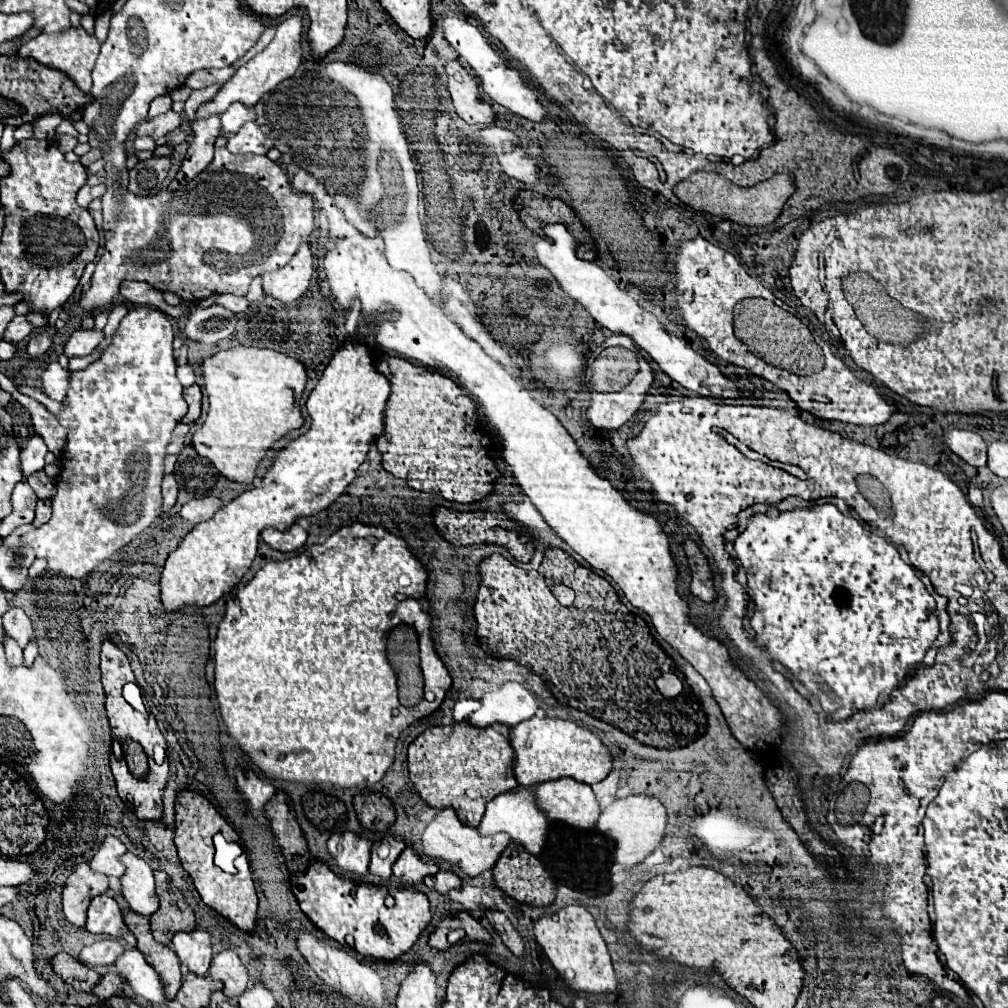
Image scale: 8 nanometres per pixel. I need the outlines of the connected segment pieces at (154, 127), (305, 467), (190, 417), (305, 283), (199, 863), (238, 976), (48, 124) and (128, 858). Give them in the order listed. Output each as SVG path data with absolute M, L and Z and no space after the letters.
M169 110L169 112L161 114L161 116L157 116L157 118L151 118L151 120L141 122L141 124L137 126L137 130L135 130L135 136L153 136L153 138L161 138L161 136L173 132L173 130L181 124L183 118L185 118L185 112L175 114L173 110Z
M347 338L343 348L335 352L329 366L325 368L321 380L307 400L307 410L311 416L311 428L301 438L293 440L289 448L279 450L273 466L267 470L261 488L247 490L239 494L233 502L215 512L207 522L193 526L193 530L179 542L177 550L169 554L161 572L161 604L165 612L177 612L183 606L211 606L233 586L237 586L243 574L249 570L253 558L257 556L259 534L263 528L287 530L299 516L311 516L333 504L345 488L355 480L357 468L365 462L371 442L383 432L385 424L385 404L389 398L389 380L375 368L369 348L357 338Z
M193 384L193 386L189 386L189 388L183 390L183 396L185 396L187 404L189 404L189 412L187 412L187 416L185 416L183 422L185 424L191 424L201 414L201 388L197 384Z
M305 242L285 268L263 274L263 290L281 302L293 302L307 292L313 270L313 254Z
M191 790L177 792L173 842L177 846L181 866L191 876L197 892L201 894L207 906L229 918L237 928L253 932L257 916L257 894L255 894L255 884L251 880L251 872L249 868L239 868L237 874L227 874L213 864L213 836L217 832L223 832L227 840L237 840L237 832L229 826L229 822L215 810L215 806L205 796Z
M221 950L209 968L213 980L221 980L225 984L223 994L227 998L237 998L247 988L247 968L241 964L239 956L233 950Z
M49 114L43 116L41 120L37 120L33 124L33 138L35 140L53 140L55 138L55 128L61 124L61 116L59 114Z
M125 852L121 856L121 862L127 868L125 874L121 876L121 894L133 912L149 918L159 908L153 870L149 868L149 864L143 858L139 858L131 852Z

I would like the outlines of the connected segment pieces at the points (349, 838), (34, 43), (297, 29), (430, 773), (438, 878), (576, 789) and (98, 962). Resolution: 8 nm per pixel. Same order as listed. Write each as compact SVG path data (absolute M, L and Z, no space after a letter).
M355 832L333 834L329 840L329 852L345 874L353 878L361 878L363 874L367 874L371 852L371 842L367 836Z
M71 26L71 28L67 28L63 32L55 32L55 34L39 34L37 38L25 42L19 48L19 56L23 56L23 58L31 56L45 66L63 70L67 76L71 76L75 80L75 84L79 88L91 88L91 70L95 66L97 54L99 54L97 38L93 34L87 34L83 26L79 26L79 28Z
M293 14L293 16L289 16L287 20L283 20L283 22L279 24L277 34L275 34L275 38L271 40L271 44L269 44L263 52L255 54L247 64L243 64L243 66L235 72L235 76L223 84L223 88L217 92L215 100L203 104L197 114L199 114L201 118L205 118L205 116L209 116L209 114L223 114L233 102L243 102L245 106L255 106L255 104L259 102L259 98L261 98L265 92L271 92L279 82L291 78L291 76L297 72L297 68L299 68L299 64L301 64L301 60L303 60L301 28L303 28L303 16L301 16L301 14Z
M469 722L427 728L409 746L409 772L419 796L437 810L455 808L463 824L477 828L485 814L485 804L519 786L513 774L515 754L509 732L511 728L505 724L477 728Z
M439 870L435 876L427 878L425 882L429 884L429 888L433 888L433 890L437 890L441 894L445 894L445 892L449 892L453 888L459 888L459 884L461 884L459 876L455 872L451 872L451 870Z
M573 778L537 784L535 796L541 810L545 810L551 820L559 820L581 830L595 828L601 814L591 786Z
M115 938L99 940L81 950L79 960L87 966L111 966L125 952L125 944Z

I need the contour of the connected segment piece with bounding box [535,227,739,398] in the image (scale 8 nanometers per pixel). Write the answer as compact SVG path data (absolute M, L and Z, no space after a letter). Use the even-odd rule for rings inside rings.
M559 227L560 237L558 242L549 242L539 238L535 244L535 254L537 260L557 278L557 282L561 284L561 288L569 294L569 298L577 300L581 306L585 306L585 310L605 328L609 328L615 334L625 334L629 338L633 338L633 342L645 350L659 366L665 374L669 374L675 382L679 382L683 388L699 394L699 396L711 396L709 386L711 384L721 384L723 386L723 398L739 398L739 390L737 386L723 376L723 372L711 364L709 360L705 360L701 354L697 354L685 340L677 338L673 332L667 332L665 326L651 314L645 312L631 296L627 296L607 274L605 270L601 270L597 264L587 262L577 258L576 248L577 242L574 236Z

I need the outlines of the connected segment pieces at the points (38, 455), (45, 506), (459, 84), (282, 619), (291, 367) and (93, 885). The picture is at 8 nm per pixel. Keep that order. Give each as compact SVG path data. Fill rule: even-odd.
M33 434L23 444L23 450L21 450L21 468L23 468L25 480L27 480L29 474L33 474L37 470L43 470L45 454L47 454L47 446L45 446L45 442L43 442L43 438L39 434Z
M39 500L37 502L37 512L35 512L35 520L33 520L33 526L43 526L45 522L49 522L53 514L53 508L51 508L51 500Z
M449 62L445 70L457 114L469 124L493 124L495 110L479 92L477 76L469 74L459 62Z
M353 524L353 526L341 528L337 534L331 534L323 544L311 546L301 554L295 554L295 556L285 558L281 562L269 562L253 576L253 580L249 584L233 590L233 594L229 594L225 598L225 616L219 624L217 638L213 642L217 700L221 704L221 716L227 724L229 736L239 742L241 750L245 754L249 754L249 758L261 768L263 774L271 776L271 778L299 782L299 784L313 784L313 786L331 784L335 788L353 788L353 786L371 788L373 784L377 784L383 778L383 774L393 764L395 744L397 744L399 734L415 720L435 712L441 706L441 702L445 700L447 690L451 688L451 676L449 676L445 664L441 662L441 658L433 646L433 638L431 638L432 623L429 615L429 601L426 597L426 582L427 568L415 558L415 554L411 552L409 544L403 538L399 538L379 526ZM401 622L415 624L417 634L419 634L419 642L421 642L421 674L425 680L425 696L413 708L405 708L399 704L397 674L395 674L395 670L387 658L387 652L385 652L385 644L387 644L387 636L389 636L391 628Z
M235 346L207 358L203 376L209 394L209 416L193 434L193 448L209 458L225 478L251 484L265 452L305 422L297 406L301 396L295 394L305 390L307 370L299 360L269 348Z
M87 862L77 864L65 886L63 886L63 912L65 918L75 926L85 926L85 912L89 908L89 900L93 900L97 894L105 894L109 886L109 880L93 872Z

